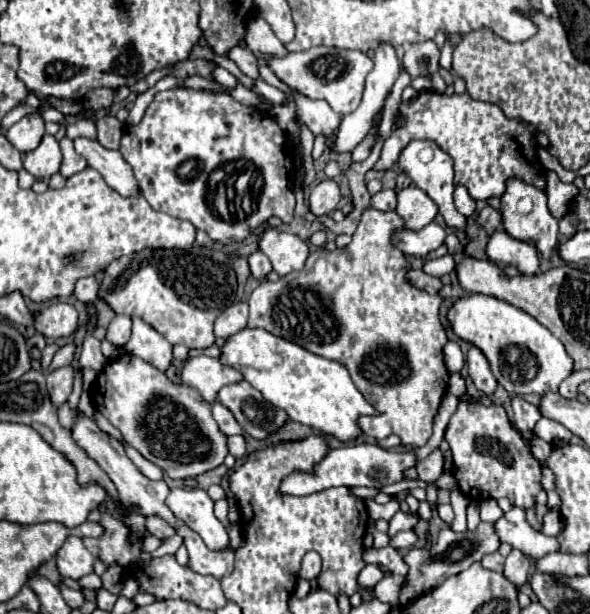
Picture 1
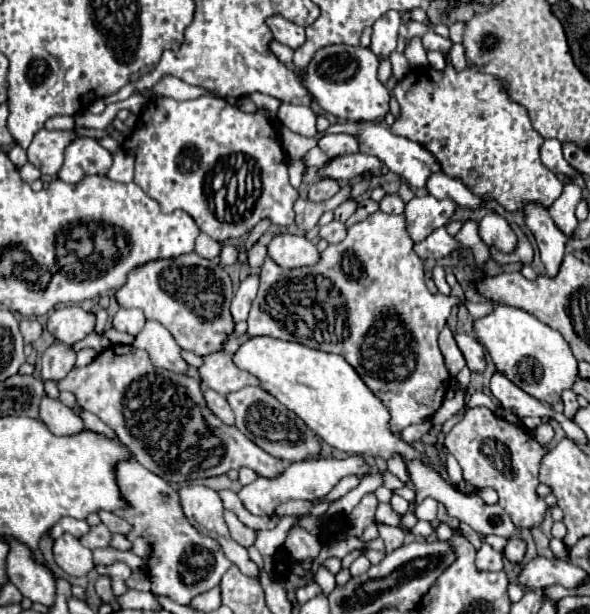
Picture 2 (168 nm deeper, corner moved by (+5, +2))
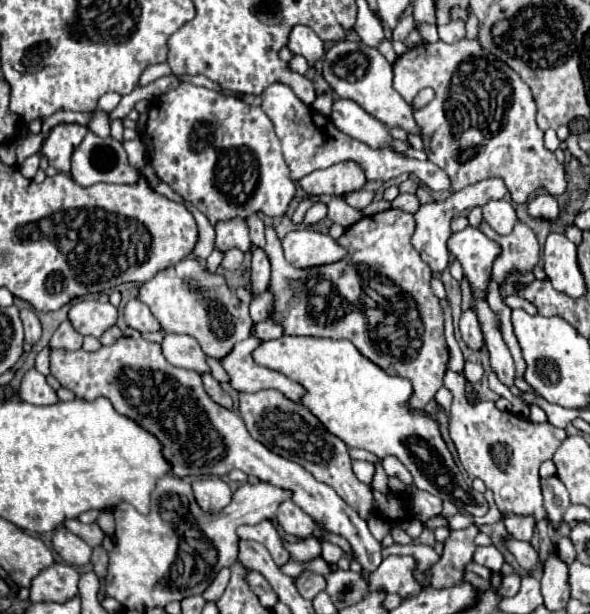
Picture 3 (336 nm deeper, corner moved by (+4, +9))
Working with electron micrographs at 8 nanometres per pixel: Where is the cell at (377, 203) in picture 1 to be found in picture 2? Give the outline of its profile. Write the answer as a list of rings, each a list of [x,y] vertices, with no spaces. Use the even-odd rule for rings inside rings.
[[[387,194],[387,196],[381,200],[381,210],[387,212],[387,214],[403,214],[405,202],[403,202],[397,194]]]

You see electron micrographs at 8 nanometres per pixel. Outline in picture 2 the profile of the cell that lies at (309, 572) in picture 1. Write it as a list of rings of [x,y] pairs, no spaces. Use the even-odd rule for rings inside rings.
[[[293,526],[287,532],[283,548],[299,562],[305,558],[317,558],[319,550],[321,550],[321,542],[315,540],[315,536],[311,536],[311,532],[307,532],[305,528]]]

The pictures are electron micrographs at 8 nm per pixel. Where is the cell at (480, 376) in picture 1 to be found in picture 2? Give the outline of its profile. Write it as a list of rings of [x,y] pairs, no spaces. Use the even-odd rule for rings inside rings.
[[[455,334],[455,340],[467,360],[467,366],[473,372],[483,372],[485,370],[485,352],[483,352],[483,346],[479,344],[479,340],[469,334]]]

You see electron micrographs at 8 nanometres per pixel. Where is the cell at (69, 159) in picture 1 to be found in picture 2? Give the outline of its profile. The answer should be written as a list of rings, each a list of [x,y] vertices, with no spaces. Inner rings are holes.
[[[77,138],[65,150],[65,164],[57,174],[67,184],[77,184],[89,174],[105,176],[113,164],[111,152],[107,152],[93,138]]]

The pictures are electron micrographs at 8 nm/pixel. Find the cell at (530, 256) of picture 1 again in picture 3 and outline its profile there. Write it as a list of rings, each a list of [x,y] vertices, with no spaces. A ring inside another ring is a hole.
[[[490,201],[488,205],[482,207],[484,211],[484,221],[498,233],[498,235],[508,235],[512,233],[518,217],[516,211],[510,203],[506,201]]]

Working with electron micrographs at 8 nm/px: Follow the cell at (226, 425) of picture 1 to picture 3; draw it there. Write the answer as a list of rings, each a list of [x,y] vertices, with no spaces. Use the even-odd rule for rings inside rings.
[[[204,373],[204,375],[202,375],[202,381],[204,381],[206,393],[208,393],[218,405],[222,405],[222,407],[226,407],[226,409],[234,409],[232,397],[222,389],[222,385],[220,385],[210,373]]]

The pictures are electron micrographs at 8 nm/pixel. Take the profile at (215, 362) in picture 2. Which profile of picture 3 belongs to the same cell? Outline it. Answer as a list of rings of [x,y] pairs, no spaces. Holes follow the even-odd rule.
[[[256,337],[244,339],[244,341],[236,343],[234,349],[226,357],[220,359],[220,365],[226,369],[226,373],[230,377],[230,387],[236,391],[246,391],[246,393],[254,393],[260,389],[278,389],[288,399],[300,401],[300,397],[304,393],[304,389],[300,385],[286,379],[282,373],[276,373],[276,371],[256,365],[252,361],[250,353],[252,353],[252,349],[256,349],[258,343],[260,343],[260,339],[256,339]]]

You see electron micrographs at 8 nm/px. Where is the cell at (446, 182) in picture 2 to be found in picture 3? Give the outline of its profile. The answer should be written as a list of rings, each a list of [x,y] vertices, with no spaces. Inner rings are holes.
[[[274,83],[268,89],[264,89],[264,93],[260,97],[262,97],[264,113],[274,123],[276,135],[282,143],[284,159],[290,167],[294,181],[302,179],[304,175],[308,175],[316,169],[328,169],[336,163],[354,161],[362,167],[366,179],[372,179],[372,181],[390,181],[390,179],[396,179],[404,173],[414,173],[432,191],[452,191],[450,177],[438,165],[434,165],[432,161],[416,161],[416,159],[410,159],[410,157],[400,157],[400,155],[392,153],[392,149],[370,149],[368,145],[340,133],[328,117],[324,117],[324,115],[312,111],[312,107],[304,105],[292,93],[292,89],[286,87],[286,85]]]

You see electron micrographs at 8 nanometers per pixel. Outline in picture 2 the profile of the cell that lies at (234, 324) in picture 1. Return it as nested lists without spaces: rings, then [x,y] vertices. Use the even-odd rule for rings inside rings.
[[[249,274],[239,290],[235,292],[235,298],[231,302],[231,314],[233,314],[233,320],[235,322],[241,322],[241,320],[247,320],[249,316],[249,310],[251,310],[251,304],[257,296],[257,290],[259,290],[259,274]]]

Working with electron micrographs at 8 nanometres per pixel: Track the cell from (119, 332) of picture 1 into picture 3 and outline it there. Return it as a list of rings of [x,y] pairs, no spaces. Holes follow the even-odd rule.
[[[132,299],[126,303],[124,307],[124,321],[128,327],[138,329],[138,331],[160,331],[160,323],[154,319],[154,315],[150,313],[150,309],[140,303],[138,299]]]

